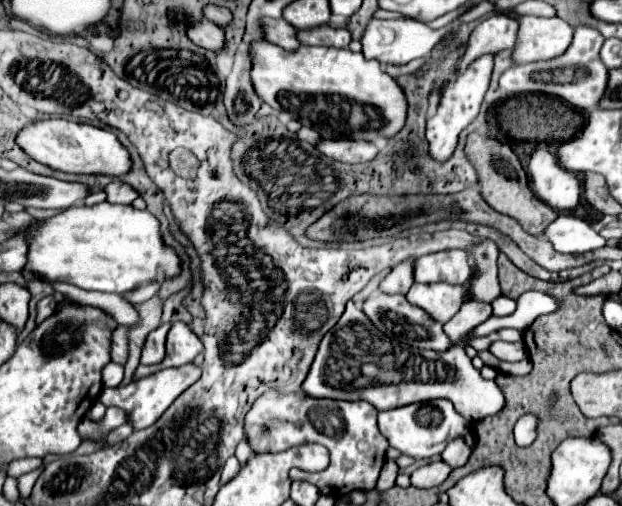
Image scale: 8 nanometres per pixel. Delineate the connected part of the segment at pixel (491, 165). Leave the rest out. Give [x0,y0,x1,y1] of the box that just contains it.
[466,132,558,236]

